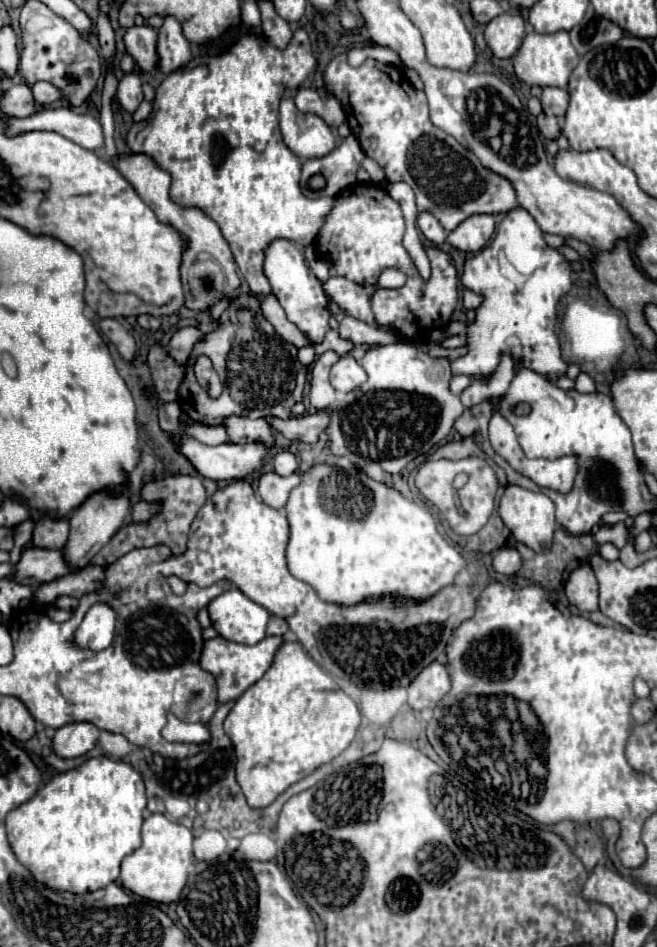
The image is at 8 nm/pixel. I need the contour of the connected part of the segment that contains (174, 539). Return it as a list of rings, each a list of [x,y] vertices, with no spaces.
[[[175,475],[175,477],[165,477],[165,479],[159,479],[159,481],[149,481],[141,489],[141,499],[147,501],[147,503],[157,503],[159,511],[149,521],[141,521],[141,523],[129,521],[125,527],[121,527],[115,533],[115,537],[91,559],[89,565],[107,567],[115,559],[119,559],[121,555],[129,553],[135,547],[151,547],[151,545],[157,545],[157,543],[165,543],[175,555],[185,553],[189,527],[191,527],[197,511],[207,501],[201,479],[199,477],[187,477],[187,475]]]

